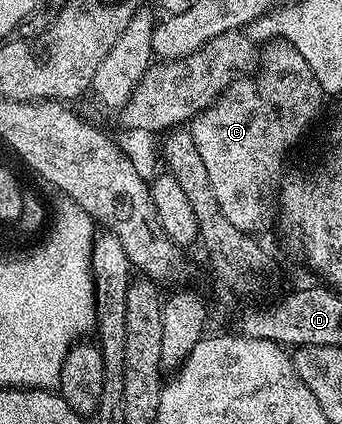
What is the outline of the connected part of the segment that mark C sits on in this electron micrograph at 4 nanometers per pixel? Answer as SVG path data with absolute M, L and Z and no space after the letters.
M271 39L264 45L267 46L264 49L262 46L257 72L235 78L208 109L198 113L189 123L193 143L197 143L197 152L205 162L205 171L209 171L209 184L213 186L221 212L229 223L233 223L233 227L237 227L237 231L252 235L259 235L270 225L272 228L277 217L277 186L284 176L283 164L287 161L287 152L306 135L307 128L314 123L325 100L317 75L313 75L313 67L305 63L297 47L282 39Z

